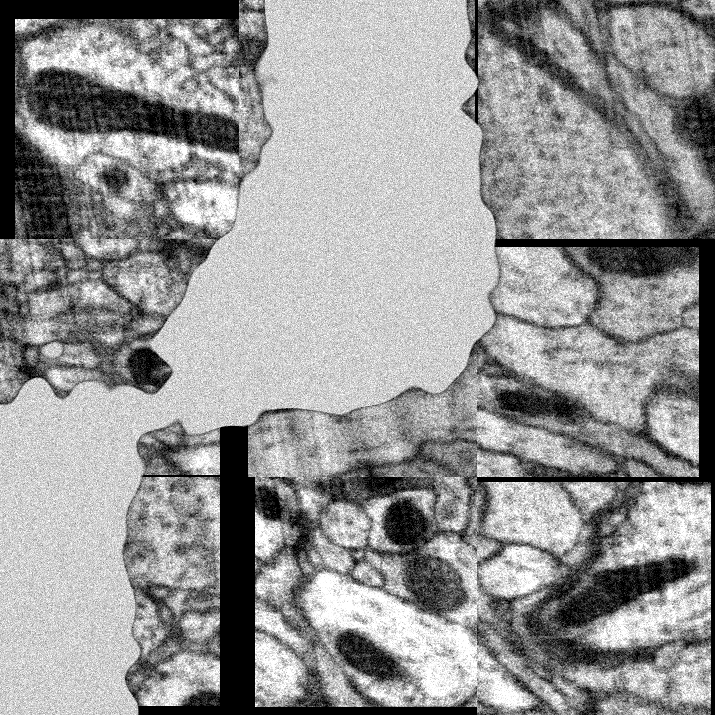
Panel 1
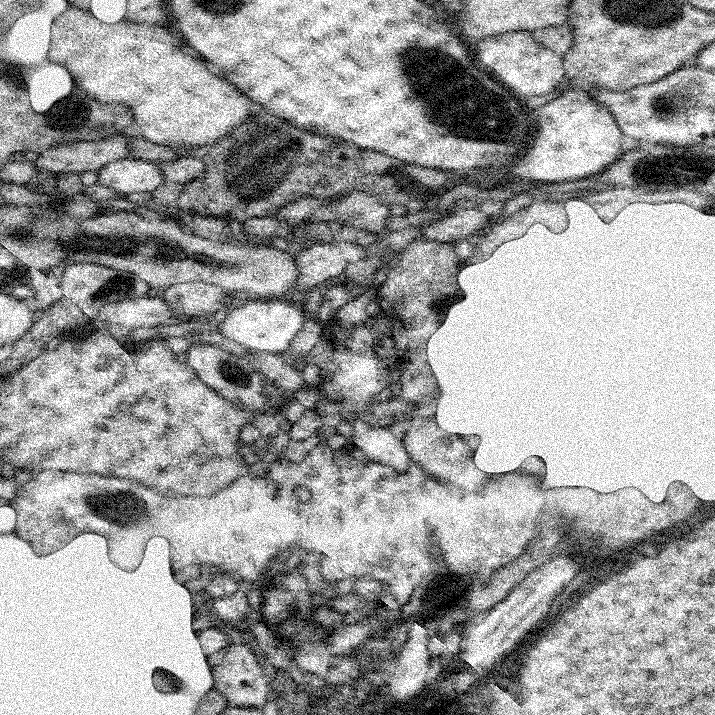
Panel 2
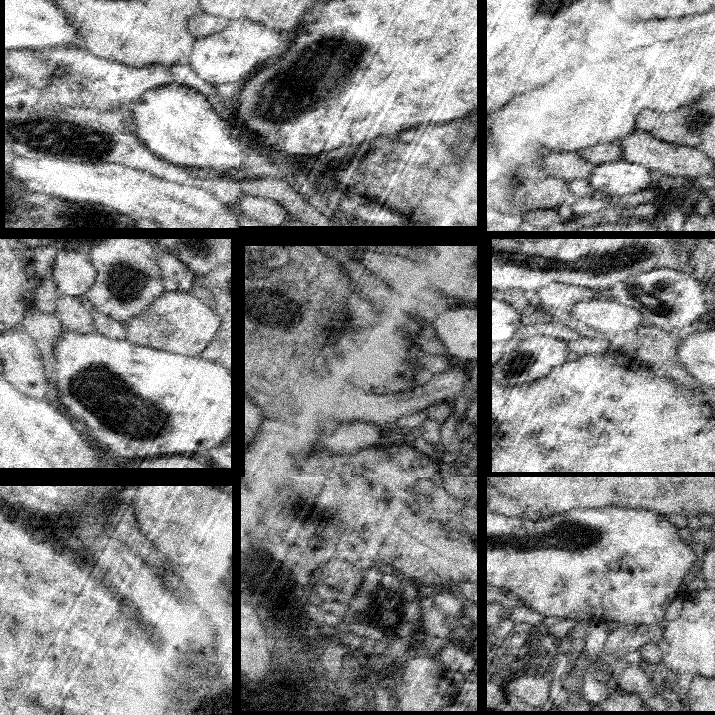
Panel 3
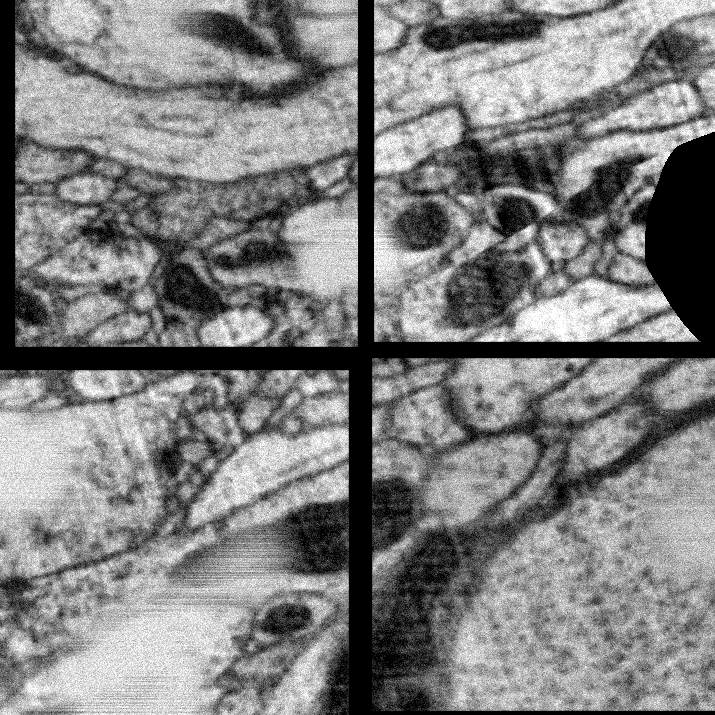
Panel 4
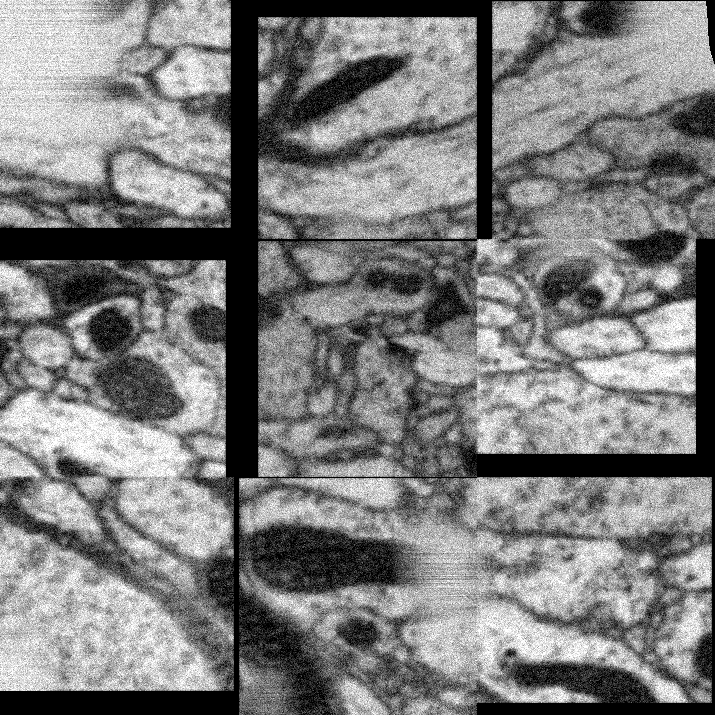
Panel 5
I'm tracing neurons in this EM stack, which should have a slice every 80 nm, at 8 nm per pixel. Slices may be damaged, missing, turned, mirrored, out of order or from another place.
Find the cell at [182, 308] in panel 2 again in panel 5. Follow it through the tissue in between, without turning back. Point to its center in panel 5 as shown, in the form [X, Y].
[501, 287]

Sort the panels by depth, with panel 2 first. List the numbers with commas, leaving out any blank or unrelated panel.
2, 3, 1, 5, 4

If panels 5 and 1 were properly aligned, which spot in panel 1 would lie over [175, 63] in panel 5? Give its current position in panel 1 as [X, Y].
[513, 562]

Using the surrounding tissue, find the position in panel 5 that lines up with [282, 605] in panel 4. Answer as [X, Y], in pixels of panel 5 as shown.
[364, 620]

